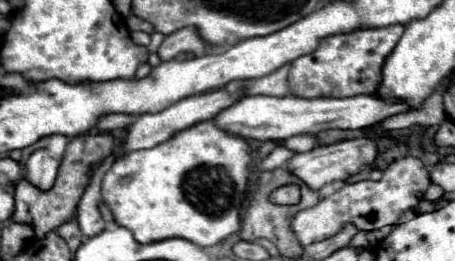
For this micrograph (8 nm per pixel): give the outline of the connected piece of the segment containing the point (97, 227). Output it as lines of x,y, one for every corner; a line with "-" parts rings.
110,154
104,162
100,164
92,175
92,180
90,180
90,186
86,188
80,204
78,204
78,212
76,212
76,220
78,220
78,226
80,230
86,234
86,236
96,236
104,230
104,220
100,216
100,202
102,202
101,196
101,183
105,175
105,172
109,170
112,164
115,162
116,156

